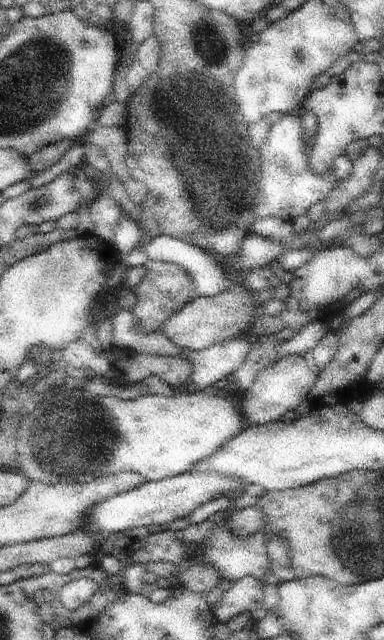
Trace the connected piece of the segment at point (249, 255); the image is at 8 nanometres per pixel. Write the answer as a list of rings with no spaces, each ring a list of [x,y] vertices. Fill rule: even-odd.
[[[251,233],[251,235],[245,237],[239,253],[233,259],[235,259],[235,265],[239,269],[251,271],[251,269],[257,269],[263,263],[269,263],[269,261],[283,257],[285,253],[287,253],[287,249],[283,247],[283,243],[271,241],[271,239],[265,239],[265,237]]]

